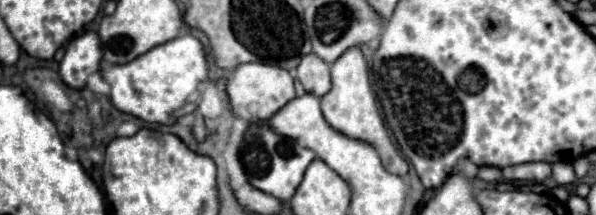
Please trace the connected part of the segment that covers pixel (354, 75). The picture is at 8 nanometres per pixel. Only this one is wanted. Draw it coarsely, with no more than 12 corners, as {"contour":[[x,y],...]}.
{"contour":[[360,47],[332,63],[326,123],[374,145],[388,173],[406,177]]}

